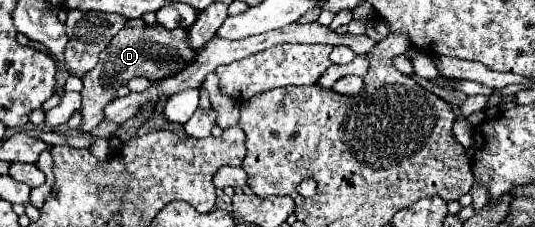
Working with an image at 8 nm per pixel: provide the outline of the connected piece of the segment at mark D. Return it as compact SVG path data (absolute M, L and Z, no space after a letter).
M128 19L124 29L114 35L106 51L100 55L100 63L82 79L84 83L82 109L80 109L82 123L78 131L90 133L104 119L102 109L112 101L114 91L120 85L128 83L132 77L146 77L150 81L158 81L158 79L166 79L168 75L174 75L176 71L180 71L180 67L192 63L192 55L196 55L196 51L188 51L188 47L184 47L184 35L186 29L168 31L160 25L146 27L142 19Z

